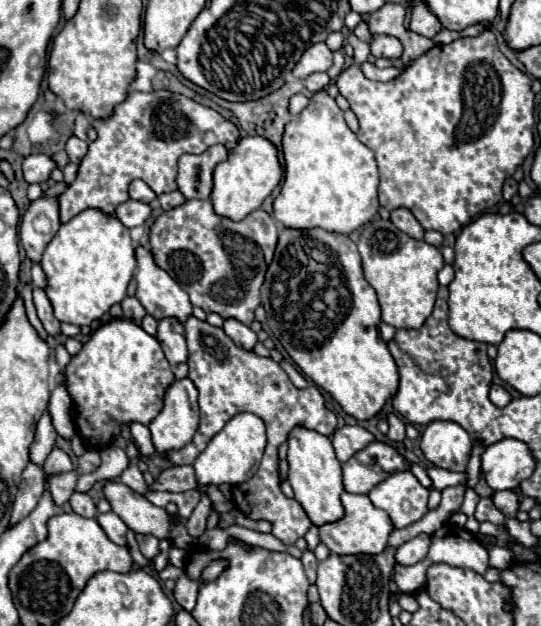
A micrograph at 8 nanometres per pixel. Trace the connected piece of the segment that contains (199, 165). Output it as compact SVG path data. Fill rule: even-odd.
M213 145L201 155L183 155L179 159L177 185L187 199L209 199L213 187L213 167L227 159L223 145Z

